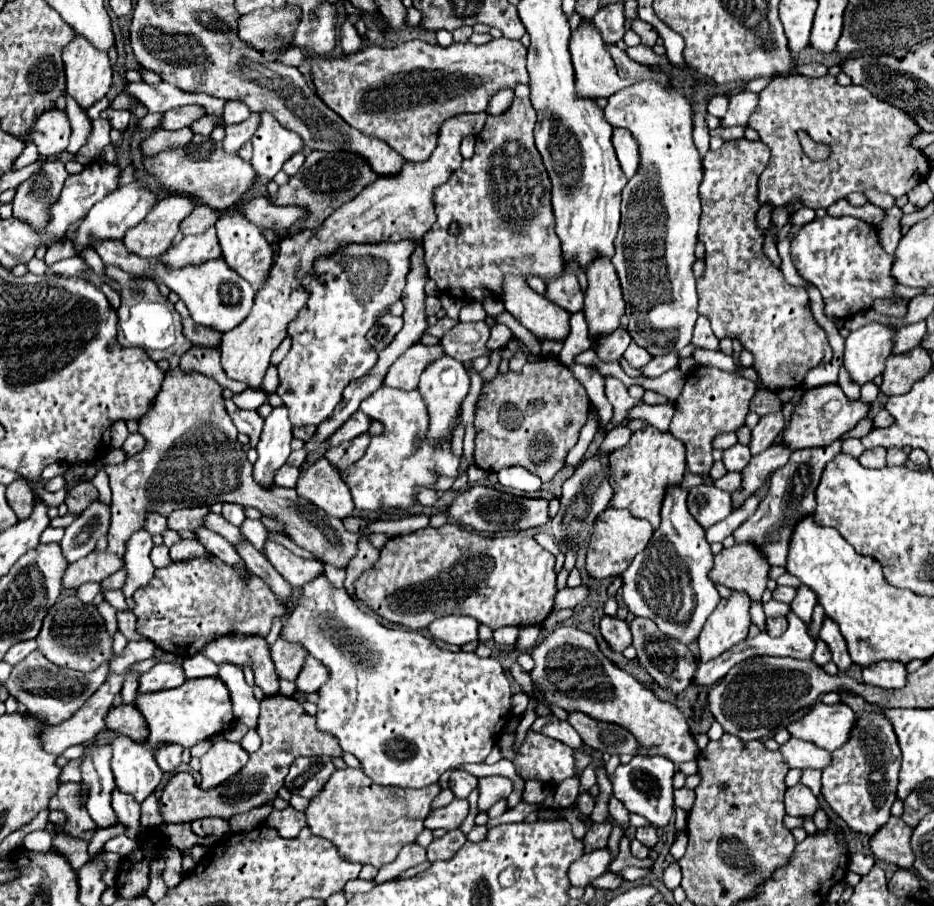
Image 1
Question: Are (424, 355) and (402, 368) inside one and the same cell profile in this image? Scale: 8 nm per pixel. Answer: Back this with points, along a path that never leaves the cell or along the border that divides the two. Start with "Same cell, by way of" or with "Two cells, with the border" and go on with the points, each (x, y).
Same cell, by way of (410, 354)

